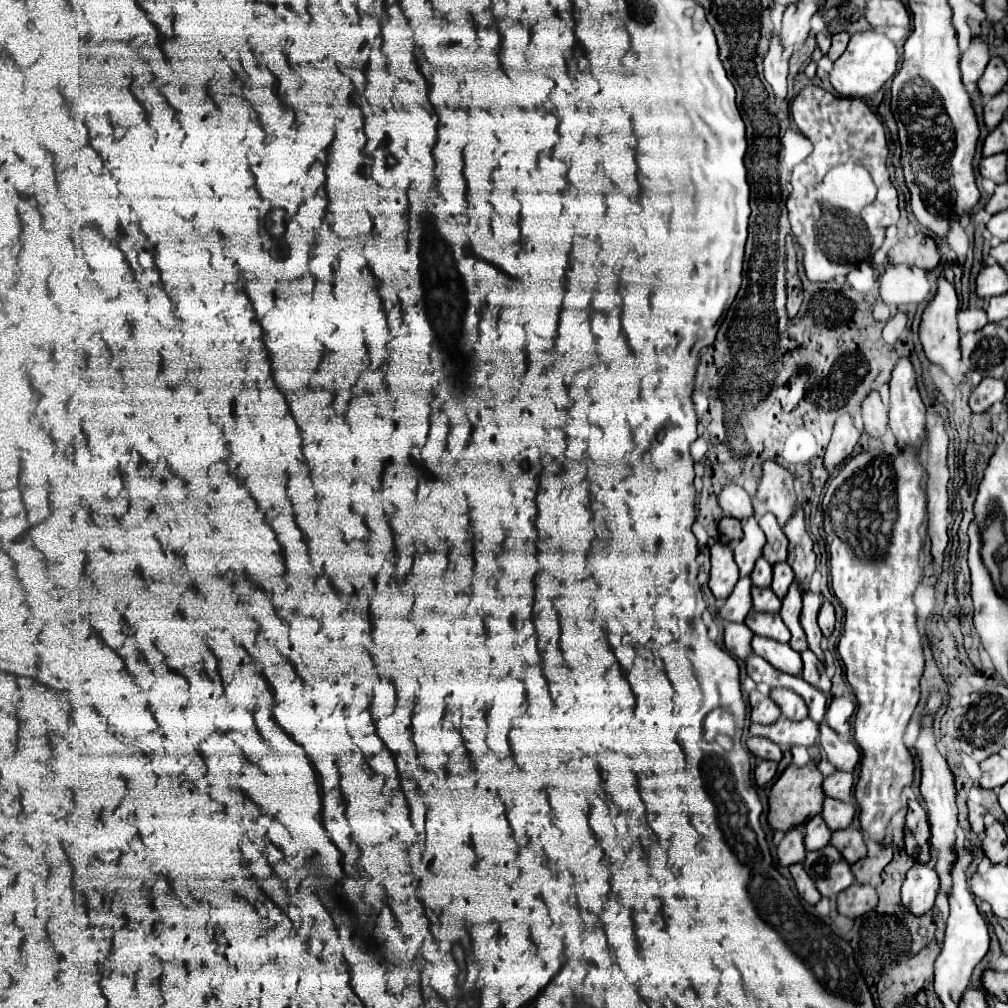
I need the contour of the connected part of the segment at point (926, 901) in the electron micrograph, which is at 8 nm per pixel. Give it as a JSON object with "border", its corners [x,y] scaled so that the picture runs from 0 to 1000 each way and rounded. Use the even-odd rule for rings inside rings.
{"border":[[[908,856],[900,864],[900,872],[894,880],[894,894],[906,908],[916,908],[926,902],[932,882],[932,868],[922,856]]]}

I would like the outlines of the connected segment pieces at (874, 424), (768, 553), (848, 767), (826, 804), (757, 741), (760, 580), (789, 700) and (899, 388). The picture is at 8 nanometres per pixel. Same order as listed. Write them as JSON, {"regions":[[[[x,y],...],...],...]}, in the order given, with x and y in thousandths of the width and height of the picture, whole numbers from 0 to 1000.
{"regions":[[[[864,388],[854,406],[856,418],[858,418],[858,428],[864,434],[874,434],[880,430],[880,404],[874,398],[874,392],[870,388]]],[[[763,509],[757,511],[753,515],[753,521],[761,531],[761,539],[757,543],[757,553],[765,561],[769,561],[773,557],[779,557],[781,555],[781,533],[777,529],[777,523],[771,519],[769,511],[763,511]]],[[[814,719],[814,741],[820,749],[820,753],[832,763],[832,765],[846,765],[852,757],[852,743],[844,733],[836,733],[830,729],[822,719]]],[[[820,791],[816,795],[816,805],[814,805],[818,816],[822,818],[822,822],[830,824],[830,822],[838,822],[844,818],[846,809],[848,809],[848,801],[844,797],[836,797],[832,793],[824,793]]],[[[743,731],[741,733],[741,741],[747,749],[755,751],[755,753],[765,753],[765,755],[775,755],[775,743],[771,737],[763,735],[763,733],[755,733],[755,731]]],[[[757,553],[751,555],[749,564],[745,568],[745,574],[747,574],[747,580],[751,580],[751,582],[763,582],[765,580],[765,561]]],[[[777,682],[765,684],[765,693],[775,701],[775,707],[781,713],[787,713],[787,715],[797,713],[801,709],[801,705],[803,705],[799,701],[799,695],[789,686],[783,686],[783,684],[777,684]]],[[[894,354],[890,358],[890,362],[886,364],[886,374],[884,374],[884,386],[882,386],[882,422],[884,428],[890,434],[890,439],[894,443],[898,441],[906,441],[912,445],[914,441],[914,434],[918,432],[918,402],[914,398],[912,386],[910,386],[910,372],[906,366],[906,360],[902,358],[902,354]]]]}

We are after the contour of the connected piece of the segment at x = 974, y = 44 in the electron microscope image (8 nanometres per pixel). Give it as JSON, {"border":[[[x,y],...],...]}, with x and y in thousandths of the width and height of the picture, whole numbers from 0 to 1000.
{"border":[[[965,39],[959,53],[953,55],[953,74],[955,80],[969,82],[973,78],[973,72],[977,72],[977,66],[981,63],[981,49],[971,39]]]}

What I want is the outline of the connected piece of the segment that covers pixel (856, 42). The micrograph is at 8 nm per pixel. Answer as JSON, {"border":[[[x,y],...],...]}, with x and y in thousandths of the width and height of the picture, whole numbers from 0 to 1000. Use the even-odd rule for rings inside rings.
{"border":[[[860,29],[844,35],[840,51],[826,63],[822,80],[836,96],[864,96],[888,74],[890,63],[892,53],[888,43],[882,41],[882,37],[874,29]]]}

